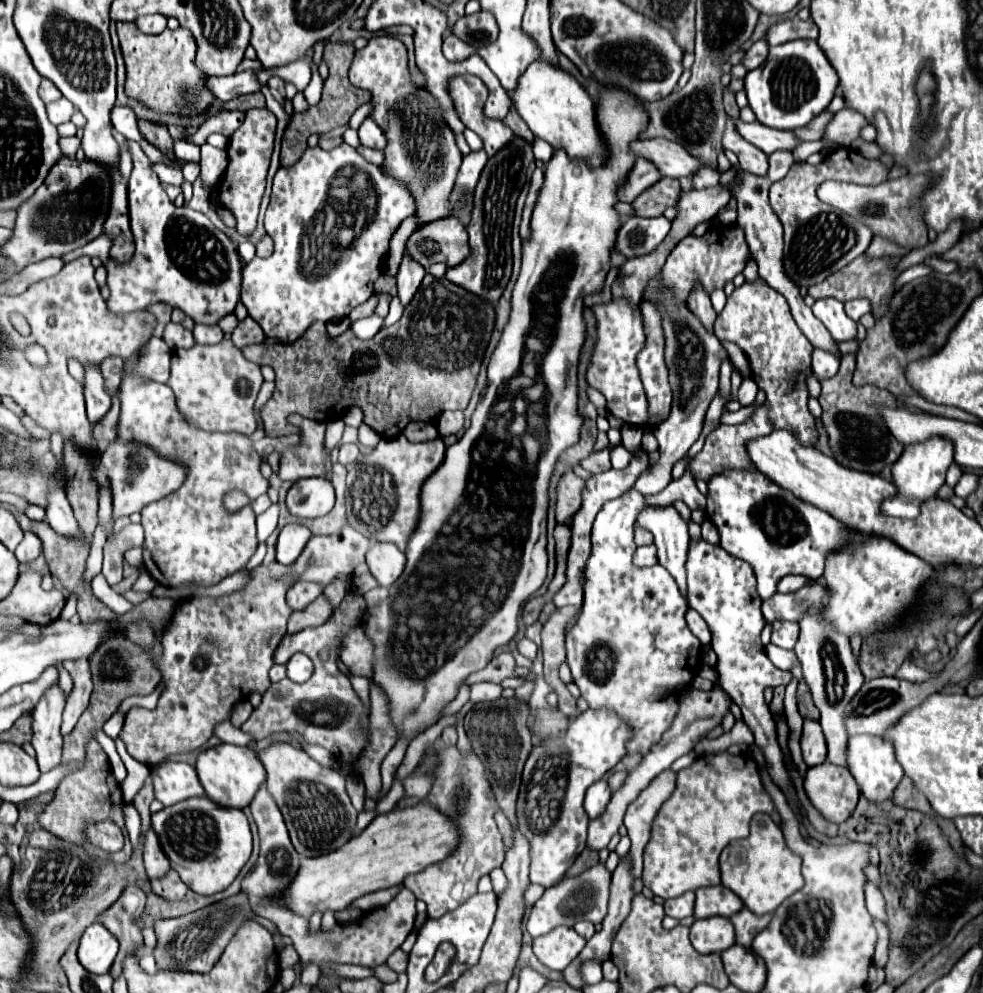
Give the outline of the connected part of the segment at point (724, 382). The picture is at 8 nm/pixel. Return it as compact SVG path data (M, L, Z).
M724 359L720 365L720 391L726 397L726 401L730 401L730 375L734 371L734 365L730 363L730 359Z

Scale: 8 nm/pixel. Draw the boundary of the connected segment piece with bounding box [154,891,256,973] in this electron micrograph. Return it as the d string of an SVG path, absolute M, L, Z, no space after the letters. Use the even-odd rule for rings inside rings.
M240 891L234 897L216 901L204 909L192 911L182 917L172 919L156 919L154 921L154 933L156 933L156 947L154 947L154 959L158 969L170 969L170 971L192 971L192 973L208 973L214 963L224 953L226 945L238 931L238 927L252 919L256 913L248 901L248 895Z

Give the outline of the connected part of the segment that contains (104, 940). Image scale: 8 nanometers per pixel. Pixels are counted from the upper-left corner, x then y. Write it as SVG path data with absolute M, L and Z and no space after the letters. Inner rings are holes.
M94 923L84 931L78 945L78 961L90 973L108 973L114 957L118 953L116 937L102 927L102 923Z

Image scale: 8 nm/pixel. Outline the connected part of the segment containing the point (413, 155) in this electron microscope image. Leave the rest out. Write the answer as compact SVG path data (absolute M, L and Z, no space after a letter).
M394 35L372 37L364 49L356 51L348 77L354 87L366 89L372 95L370 119L374 119L388 137L380 169L402 181L412 193L418 227L452 217L456 207L452 207L450 195L456 185L462 153L456 145L454 131L444 121L444 111L438 101L428 95L426 89L412 83L404 43Z

